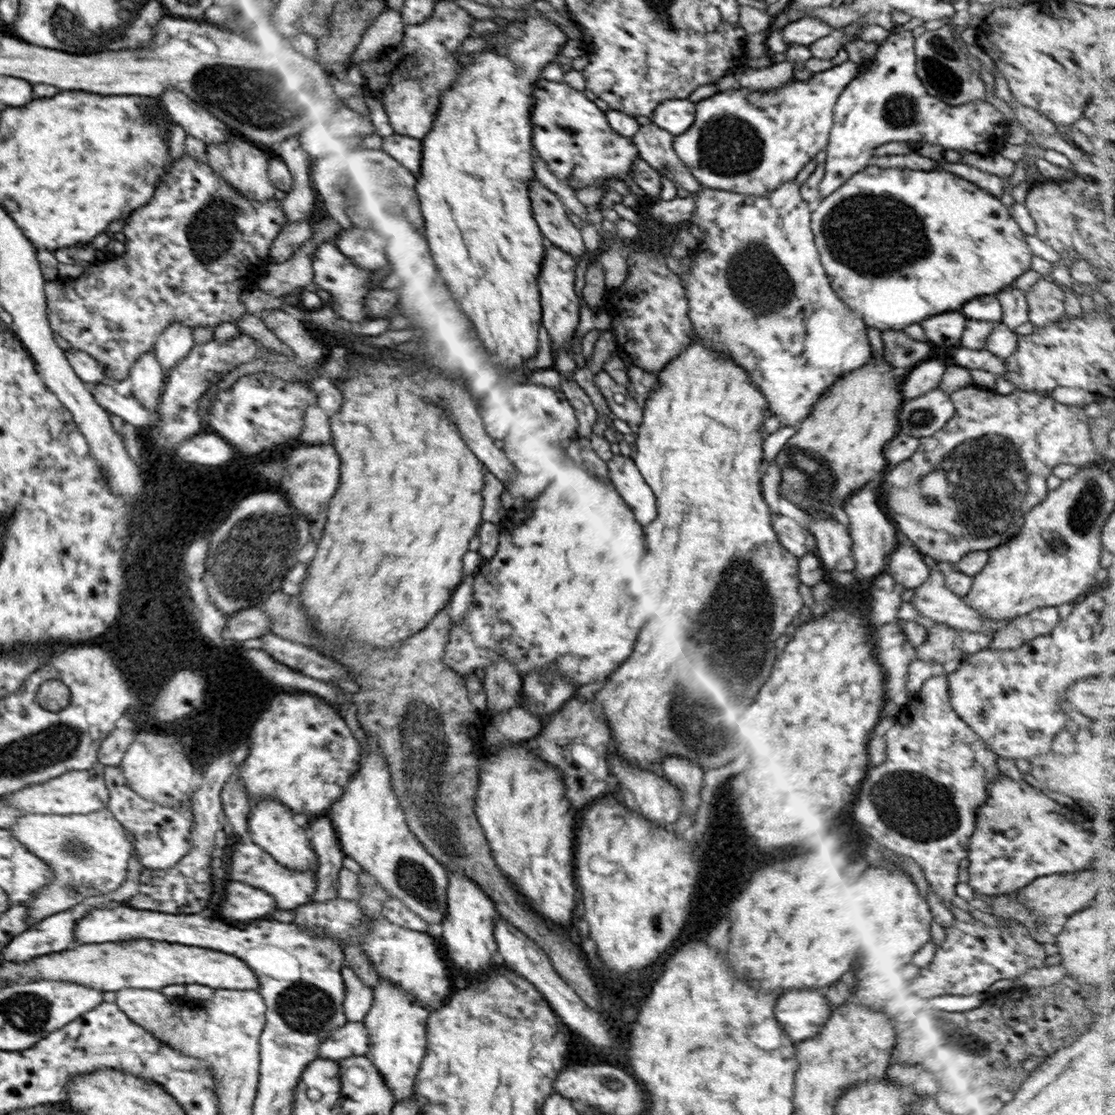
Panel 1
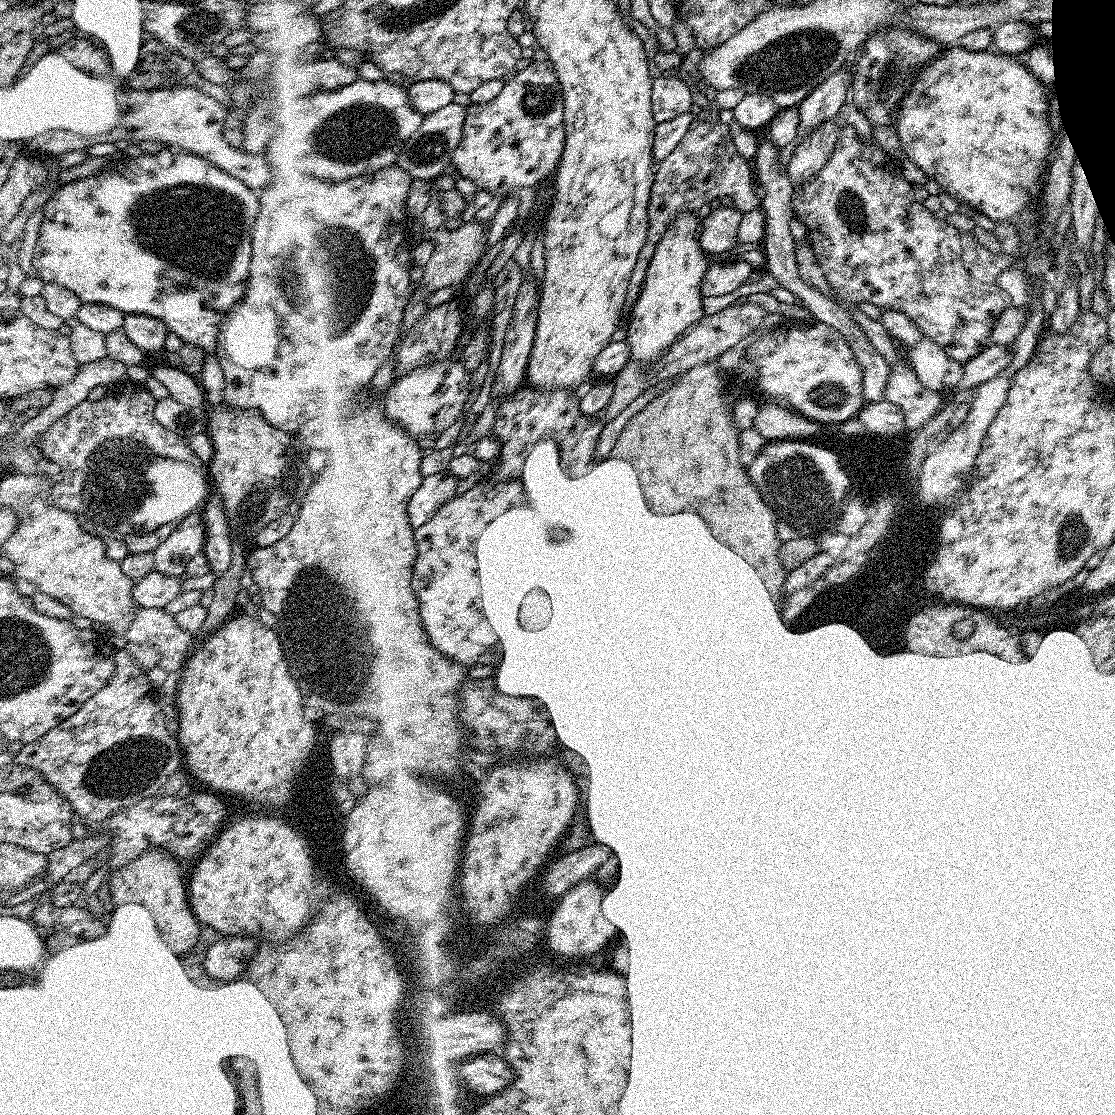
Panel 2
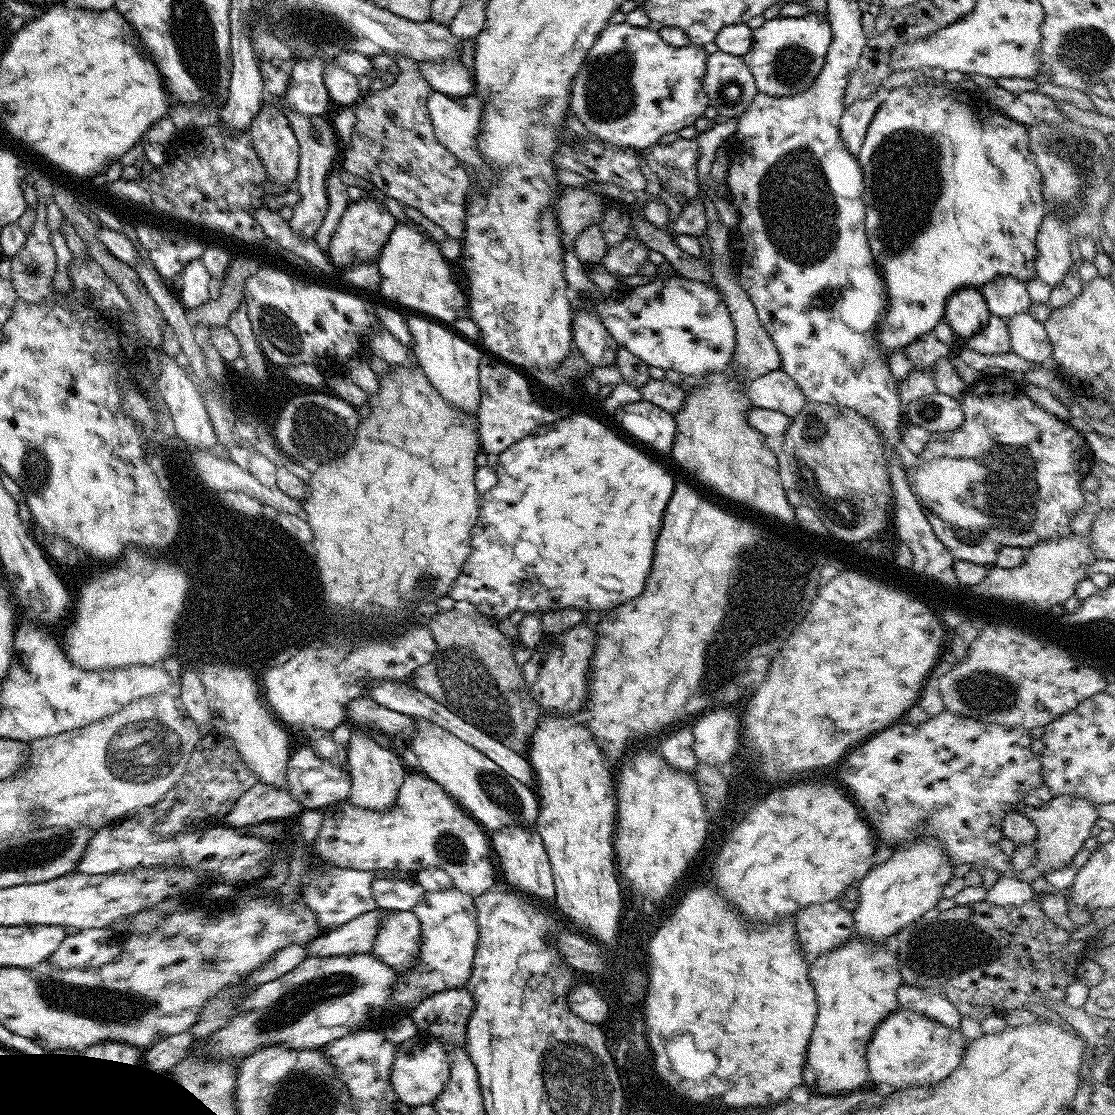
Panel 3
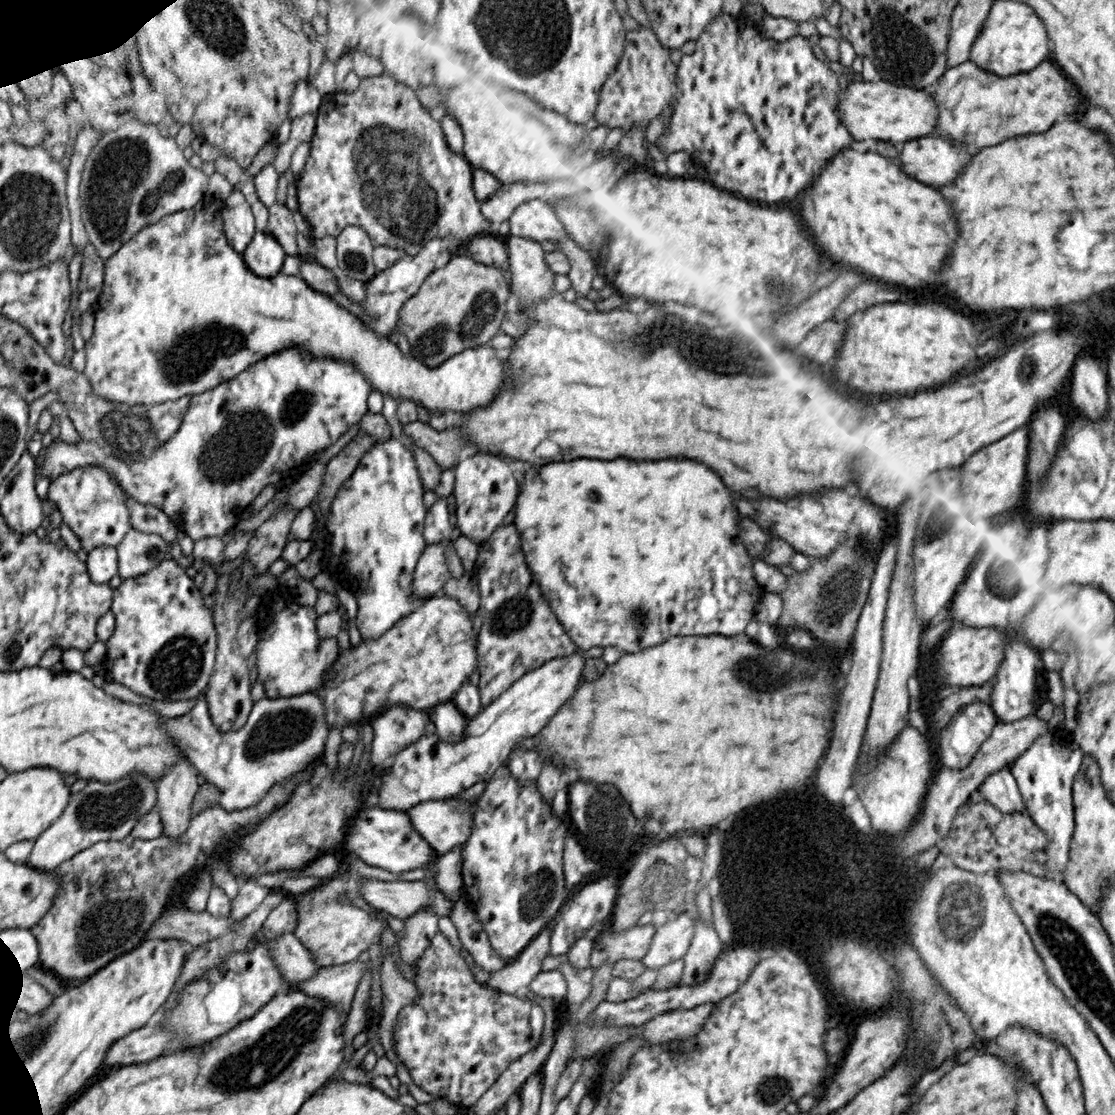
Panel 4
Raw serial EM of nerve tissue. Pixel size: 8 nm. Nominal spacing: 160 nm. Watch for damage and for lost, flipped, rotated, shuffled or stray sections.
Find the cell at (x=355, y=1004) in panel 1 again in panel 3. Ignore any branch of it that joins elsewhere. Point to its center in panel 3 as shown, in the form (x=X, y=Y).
(x=402, y=894)

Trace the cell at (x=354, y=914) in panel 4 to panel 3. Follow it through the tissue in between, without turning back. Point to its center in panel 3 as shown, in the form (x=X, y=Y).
(x=272, y=136)

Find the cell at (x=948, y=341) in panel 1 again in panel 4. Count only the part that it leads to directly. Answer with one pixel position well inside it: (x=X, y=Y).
(x=264, y=256)

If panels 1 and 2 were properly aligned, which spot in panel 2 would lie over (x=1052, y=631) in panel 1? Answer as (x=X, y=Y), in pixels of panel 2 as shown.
(x=25, y=613)

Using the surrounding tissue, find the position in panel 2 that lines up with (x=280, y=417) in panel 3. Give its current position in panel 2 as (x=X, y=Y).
(x=828, y=474)

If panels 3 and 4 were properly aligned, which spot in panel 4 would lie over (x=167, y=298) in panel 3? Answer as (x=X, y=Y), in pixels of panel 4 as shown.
(x=562, y=1010)

